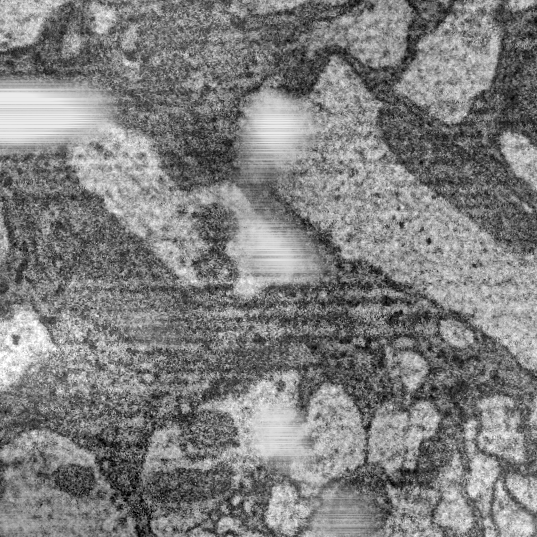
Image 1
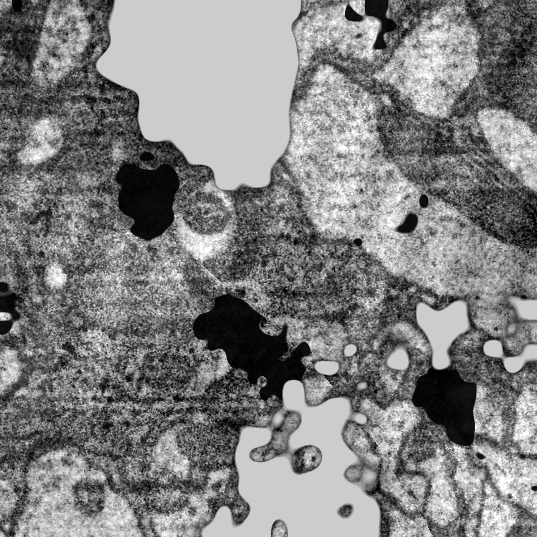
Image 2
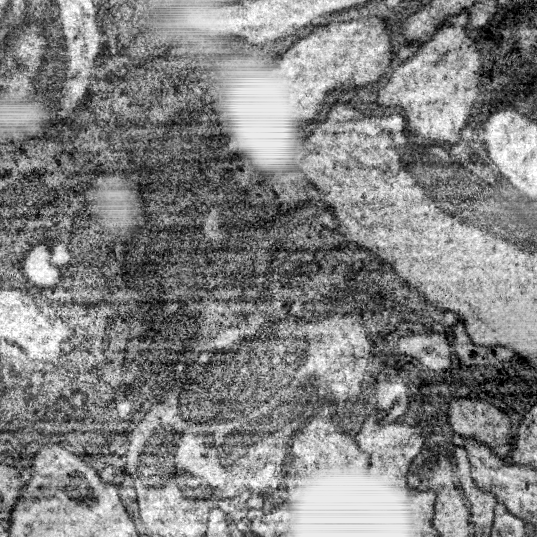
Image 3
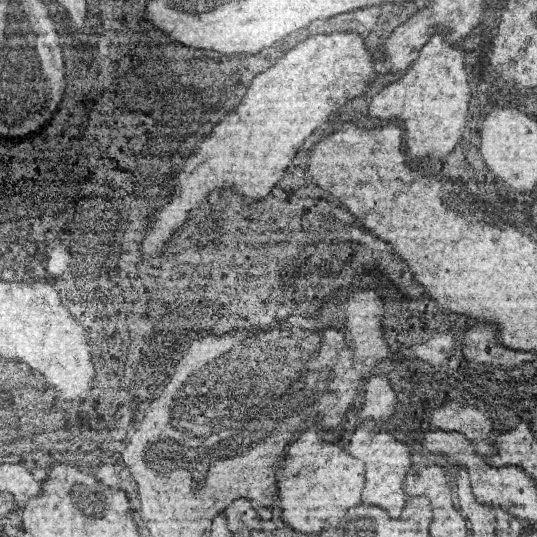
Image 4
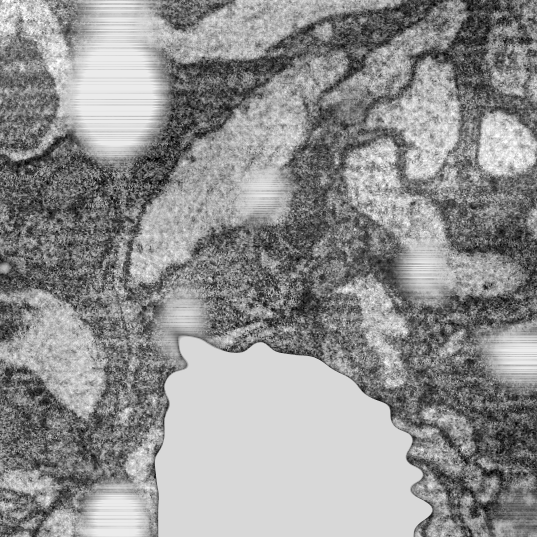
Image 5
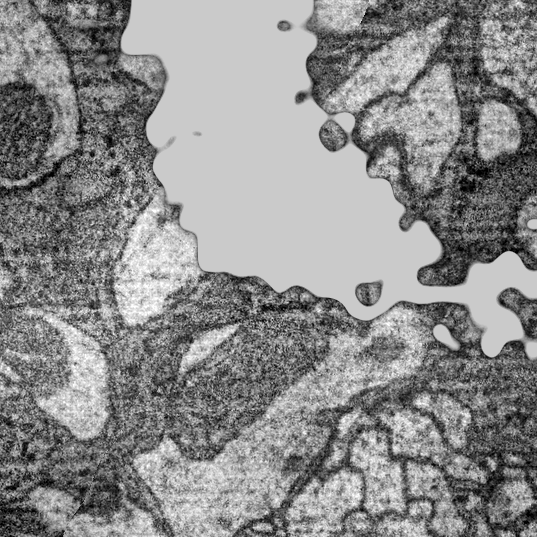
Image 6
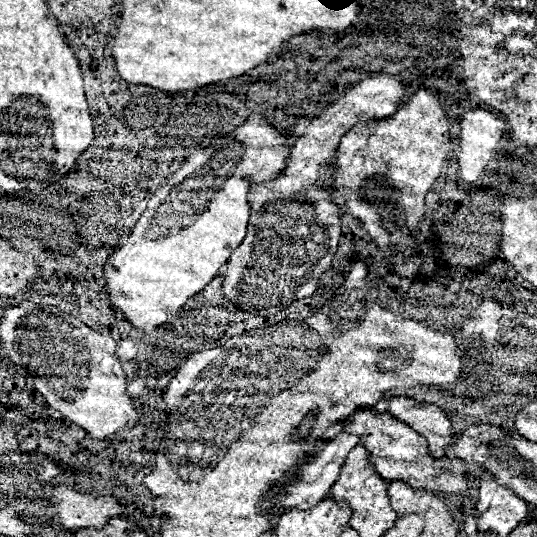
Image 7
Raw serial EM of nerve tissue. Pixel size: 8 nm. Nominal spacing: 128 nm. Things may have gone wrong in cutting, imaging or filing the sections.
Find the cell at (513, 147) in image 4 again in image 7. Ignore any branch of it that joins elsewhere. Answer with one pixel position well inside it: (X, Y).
(482, 133)

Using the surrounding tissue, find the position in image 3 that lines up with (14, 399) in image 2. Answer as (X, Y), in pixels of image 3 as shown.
(3, 386)

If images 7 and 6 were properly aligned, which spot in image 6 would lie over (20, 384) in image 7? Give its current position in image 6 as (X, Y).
(14, 395)

